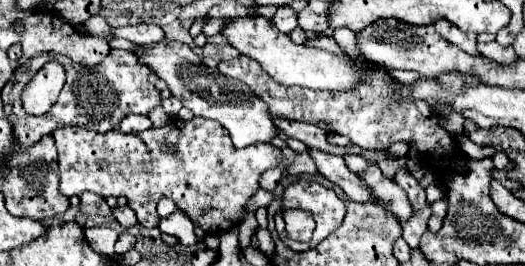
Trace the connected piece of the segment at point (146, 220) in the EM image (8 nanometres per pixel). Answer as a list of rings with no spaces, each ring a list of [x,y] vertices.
[[[193,118],[191,122],[173,120],[173,122],[169,122],[169,124],[161,126],[161,128],[151,128],[151,130],[139,132],[139,134],[123,134],[123,132],[119,132],[119,130],[111,130],[111,132],[107,132],[107,134],[99,134],[99,132],[93,132],[93,130],[83,130],[83,128],[73,128],[73,126],[69,126],[69,128],[59,128],[59,130],[55,130],[55,132],[53,132],[53,138],[55,138],[55,144],[57,144],[57,152],[59,152],[61,192],[63,192],[65,196],[79,196],[79,194],[85,192],[85,190],[95,192],[95,194],[99,194],[99,196],[103,196],[103,198],[107,198],[107,196],[117,196],[117,198],[119,198],[119,196],[125,196],[129,208],[135,210],[139,224],[145,226],[145,228],[155,228],[155,226],[159,224],[159,216],[157,216],[157,210],[155,210],[155,208],[157,208],[157,202],[159,202],[161,198],[171,198],[171,200],[177,204],[177,208],[179,208],[181,212],[185,212],[185,214],[193,220],[193,224],[197,224],[197,226],[199,226],[203,232],[207,232],[207,234],[221,234],[221,232],[225,232],[225,230],[231,230],[231,228],[239,226],[239,222],[241,222],[241,218],[243,218],[243,212],[245,212],[247,200],[259,190],[259,176],[261,176],[267,168],[277,166],[277,160],[279,160],[279,154],[281,154],[279,148],[275,148],[275,146],[271,146],[271,144],[263,144],[263,142],[257,142],[257,144],[253,144],[253,146],[247,146],[247,148],[237,150],[237,148],[231,144],[229,132],[227,132],[223,126],[217,126],[217,122],[209,122],[209,120],[205,120],[205,118]]]

